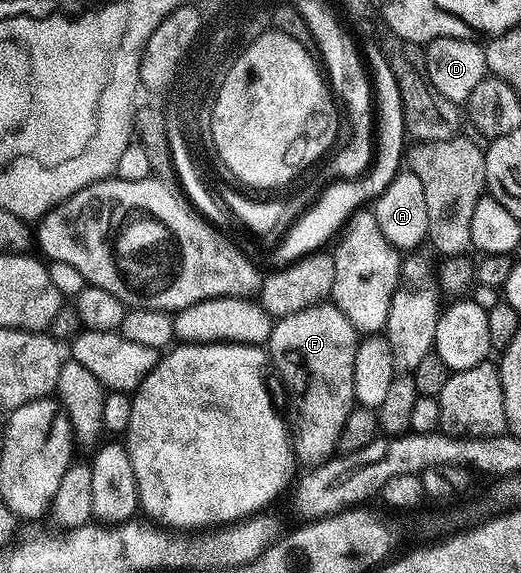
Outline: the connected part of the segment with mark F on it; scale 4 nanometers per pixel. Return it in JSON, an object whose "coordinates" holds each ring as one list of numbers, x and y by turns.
{"coordinates":[[329,301,319,302,317,306,309,306,304,308,300,312,296,312,292,316,287,318,279,318,275,321,272,332,270,333,270,341,268,343,268,358,274,366,278,369,278,374,282,377,282,382,286,385,286,394,290,397,290,418,288,414,288,430,292,435,292,445,294,447,294,457,299,463,302,462,306,465,306,468,313,468,329,463,329,458,335,457,338,450,338,441,340,440,340,432,344,428,344,420,348,420,348,416,356,405,356,399,354,397,354,369,356,368,356,352,358,351,358,344,360,341,360,335,355,330,354,325,348,320,348,316,344,316,344,312,340,312,340,308,336,308]]}

